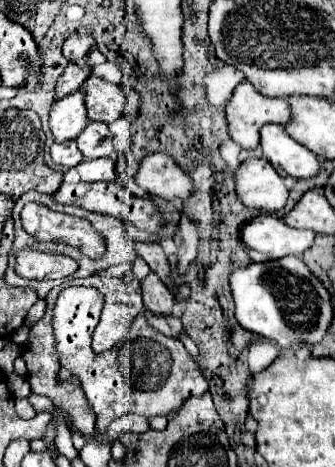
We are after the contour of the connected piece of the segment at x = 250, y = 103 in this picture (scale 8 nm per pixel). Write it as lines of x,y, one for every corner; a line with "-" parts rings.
247,80
235,88
225,112
229,136
241,148
255,148
259,144
259,128
263,124
273,122
283,126
291,118
291,108
285,98
267,98

